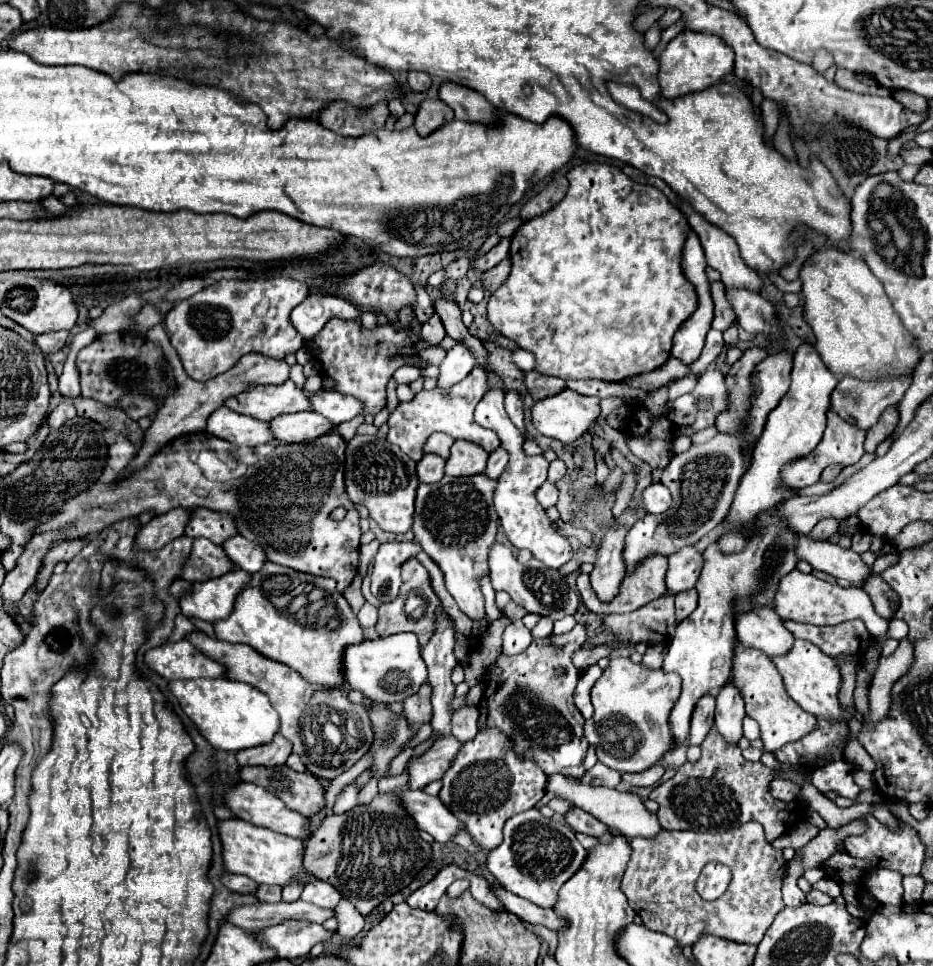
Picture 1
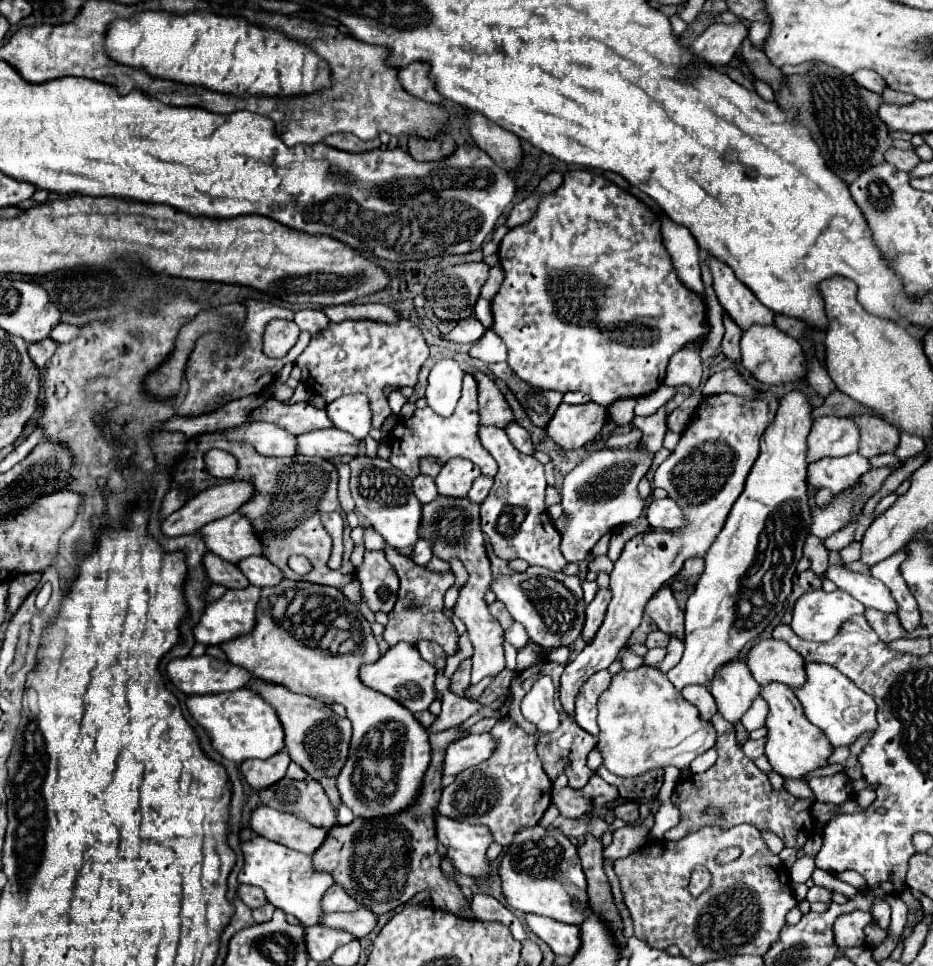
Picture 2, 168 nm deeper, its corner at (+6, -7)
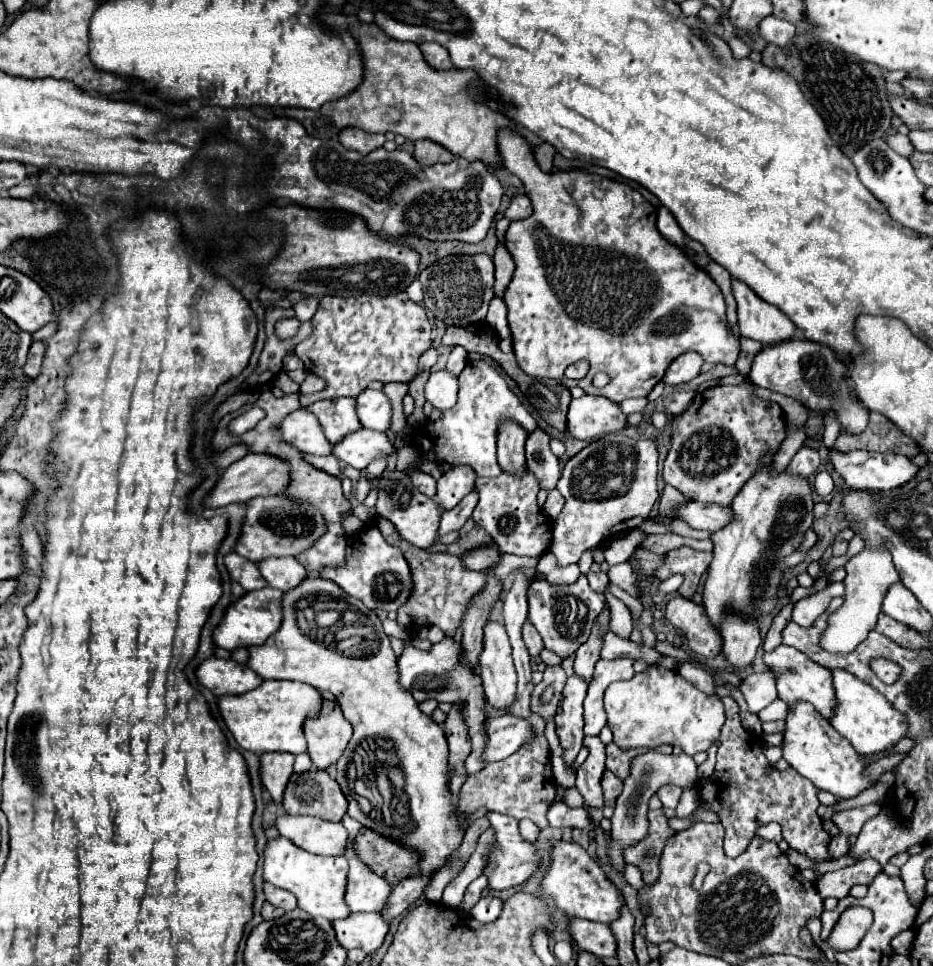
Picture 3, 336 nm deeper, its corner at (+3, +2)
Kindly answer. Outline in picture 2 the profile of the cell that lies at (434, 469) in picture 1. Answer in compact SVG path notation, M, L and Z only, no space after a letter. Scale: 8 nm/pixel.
M417 475L413 479L413 491L415 491L415 497L421 503L429 503L429 501L433 501L437 497L435 481L433 481L433 477L427 477L427 475Z

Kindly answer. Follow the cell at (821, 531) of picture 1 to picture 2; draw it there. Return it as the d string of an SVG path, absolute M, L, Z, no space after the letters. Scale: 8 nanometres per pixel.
M807 537L805 545L803 545L803 557L807 557L811 561L811 571L815 571L819 577L825 573L827 561L829 561L829 551L821 539Z

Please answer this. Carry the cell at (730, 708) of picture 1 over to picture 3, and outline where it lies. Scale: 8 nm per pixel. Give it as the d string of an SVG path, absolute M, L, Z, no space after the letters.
M726 616L726 624L722 624L720 634L724 638L722 656L734 668L748 666L762 644L756 620L738 620L738 616Z

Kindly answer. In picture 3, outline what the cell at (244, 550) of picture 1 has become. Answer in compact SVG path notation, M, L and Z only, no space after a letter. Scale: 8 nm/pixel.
M268 558L262 560L258 568L264 580L282 592L296 588L308 576L306 568L302 568L302 564L296 558Z

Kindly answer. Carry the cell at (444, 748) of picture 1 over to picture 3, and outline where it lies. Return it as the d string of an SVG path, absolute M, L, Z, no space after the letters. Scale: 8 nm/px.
M498 716L488 718L488 746L484 760L486 762L498 762L510 754L514 754L522 744L528 744L534 740L532 724L518 716Z

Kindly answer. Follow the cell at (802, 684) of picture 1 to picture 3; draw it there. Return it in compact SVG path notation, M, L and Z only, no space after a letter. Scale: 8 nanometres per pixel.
M844 670L832 672L832 678L834 678L838 706L836 706L836 712L834 712L834 718L830 720L830 724L846 740L850 740L850 744L854 746L854 750L858 754L872 756L872 754L888 752L898 744L898 740L906 738L906 732L908 732L906 718L902 716L902 712L894 710L892 704L882 694L878 694L878 690L874 690L870 684L858 680L856 676L852 676Z

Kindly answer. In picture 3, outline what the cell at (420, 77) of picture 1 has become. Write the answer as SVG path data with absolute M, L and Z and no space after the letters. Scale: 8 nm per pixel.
M424 42L424 44L420 44L420 50L422 50L426 62L432 68L436 68L436 70L450 70L452 68L450 56L448 56L446 48L442 48L440 44L436 44L436 42Z

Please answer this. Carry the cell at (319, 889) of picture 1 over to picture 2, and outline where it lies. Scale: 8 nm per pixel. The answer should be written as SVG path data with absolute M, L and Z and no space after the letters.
M331 885L331 889L327 889L327 895L323 895L323 911L331 913L331 911L355 911L359 909L361 903L355 901L353 897L349 897L343 887L339 885Z

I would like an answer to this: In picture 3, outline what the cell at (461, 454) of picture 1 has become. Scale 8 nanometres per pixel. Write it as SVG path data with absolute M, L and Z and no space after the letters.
M454 466L452 470L444 472L438 480L438 500L444 510L452 510L460 504L460 500L474 490L476 472L470 466Z

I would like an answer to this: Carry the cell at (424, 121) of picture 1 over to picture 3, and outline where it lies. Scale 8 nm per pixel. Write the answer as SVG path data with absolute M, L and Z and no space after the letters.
M418 140L416 144L416 150L414 150L414 158L418 160L418 164L422 166L434 166L438 162L442 164L448 164L454 160L454 156L440 144L436 142L430 142L430 140Z

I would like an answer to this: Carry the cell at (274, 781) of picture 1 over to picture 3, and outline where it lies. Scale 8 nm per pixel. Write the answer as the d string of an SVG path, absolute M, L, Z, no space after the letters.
M308 770L292 774L284 792L284 810L296 816L316 816L330 822L340 822L346 814L348 800L338 782L326 770Z

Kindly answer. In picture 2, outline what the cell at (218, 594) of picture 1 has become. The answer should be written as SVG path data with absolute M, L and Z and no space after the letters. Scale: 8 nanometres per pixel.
M249 585L245 589L227 589L221 599L217 599L205 607L199 623L193 627L195 639L203 645L219 645L223 641L249 633L255 623L255 605L259 601L259 593L261 593L261 589L255 585Z

